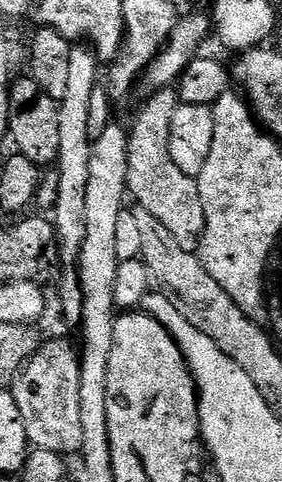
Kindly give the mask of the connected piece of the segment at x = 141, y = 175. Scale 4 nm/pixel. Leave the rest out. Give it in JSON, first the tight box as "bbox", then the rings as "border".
{"bbox":[127,88,205,237],"border":[[[174,88],[156,90],[147,99],[147,113],[137,115],[135,132],[131,131],[129,135],[127,189],[146,214],[162,221],[168,234],[197,237],[205,227],[205,207],[196,183],[198,180],[180,169],[171,152],[172,126],[169,117],[173,109],[179,109],[173,99],[181,99]]]}

